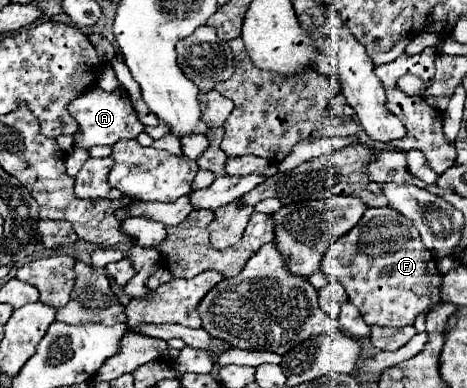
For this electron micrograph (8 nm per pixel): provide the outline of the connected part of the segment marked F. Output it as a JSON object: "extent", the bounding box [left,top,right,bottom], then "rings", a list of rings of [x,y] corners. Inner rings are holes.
{"extent":[322,207,442,327],"rings":[[[392,207],[366,209],[352,231],[336,239],[322,257],[322,271],[328,279],[344,285],[348,299],[358,307],[368,325],[404,327],[414,325],[420,313],[428,315],[440,303],[442,273],[434,265],[434,255],[424,247],[418,229]]]}

